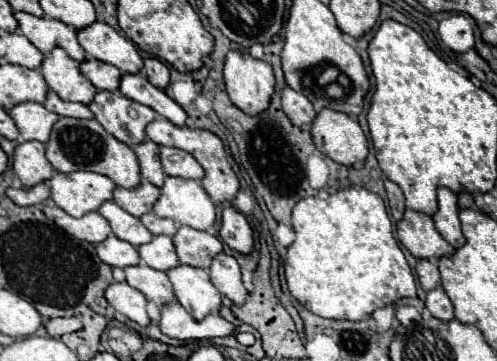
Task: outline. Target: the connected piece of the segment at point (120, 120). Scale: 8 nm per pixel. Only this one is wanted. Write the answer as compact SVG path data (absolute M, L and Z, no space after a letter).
M99 91L89 109L107 133L129 147L143 143L147 123L157 119L157 113L151 107L135 103L119 91Z

